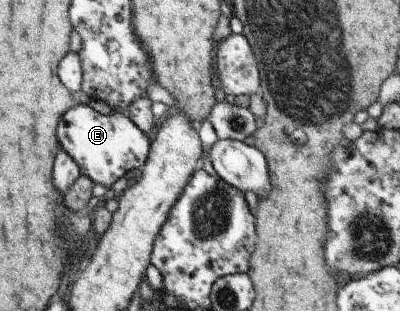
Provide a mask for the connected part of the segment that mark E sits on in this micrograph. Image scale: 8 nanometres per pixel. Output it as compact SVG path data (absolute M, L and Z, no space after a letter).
M73 105L61 115L57 123L57 141L65 153L77 165L78 173L88 176L93 183L100 183L110 189L111 184L127 171L143 166L150 141L128 118L119 112L100 115L88 105Z

